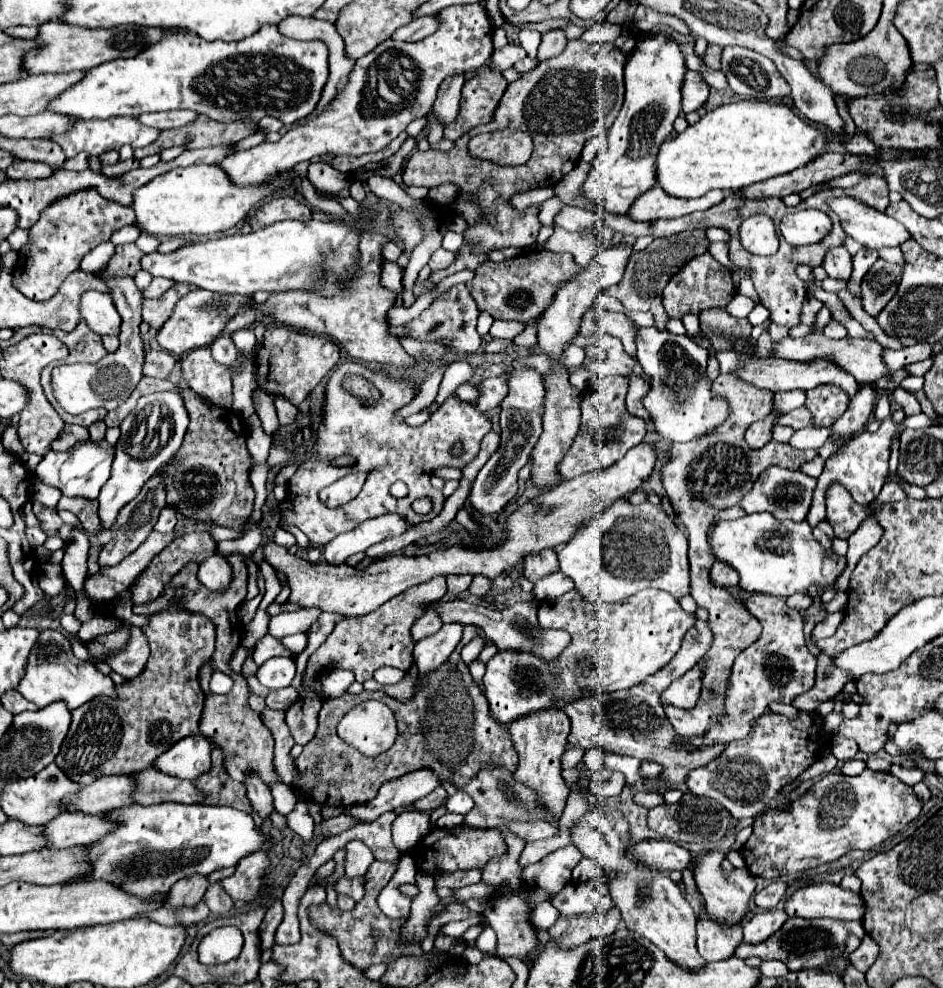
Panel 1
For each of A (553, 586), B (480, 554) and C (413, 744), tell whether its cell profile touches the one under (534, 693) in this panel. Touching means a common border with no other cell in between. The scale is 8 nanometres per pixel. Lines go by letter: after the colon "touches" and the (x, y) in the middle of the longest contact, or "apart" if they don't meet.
A: touches (558, 596)
B: apart
C: touches (491, 712)

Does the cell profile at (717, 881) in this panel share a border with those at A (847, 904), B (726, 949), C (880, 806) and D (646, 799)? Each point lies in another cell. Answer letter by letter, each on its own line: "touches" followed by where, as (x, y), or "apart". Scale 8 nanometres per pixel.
A: apart
B: touches (721, 923)
C: touches (750, 872)
D: apart

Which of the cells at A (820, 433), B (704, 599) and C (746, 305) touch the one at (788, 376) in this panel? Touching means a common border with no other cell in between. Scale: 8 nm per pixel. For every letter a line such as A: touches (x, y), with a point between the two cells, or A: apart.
A: apart
B: touches (752, 383)
C: apart

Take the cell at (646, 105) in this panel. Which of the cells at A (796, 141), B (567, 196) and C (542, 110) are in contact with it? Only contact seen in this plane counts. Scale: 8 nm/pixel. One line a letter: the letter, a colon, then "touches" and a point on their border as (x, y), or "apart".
A: touches (656, 158)
B: touches (583, 193)
C: touches (623, 95)

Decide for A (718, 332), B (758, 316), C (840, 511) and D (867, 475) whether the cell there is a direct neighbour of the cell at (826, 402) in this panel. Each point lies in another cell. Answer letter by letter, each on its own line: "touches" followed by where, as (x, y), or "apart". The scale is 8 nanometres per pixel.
A: apart
B: apart
C: apart
D: apart

